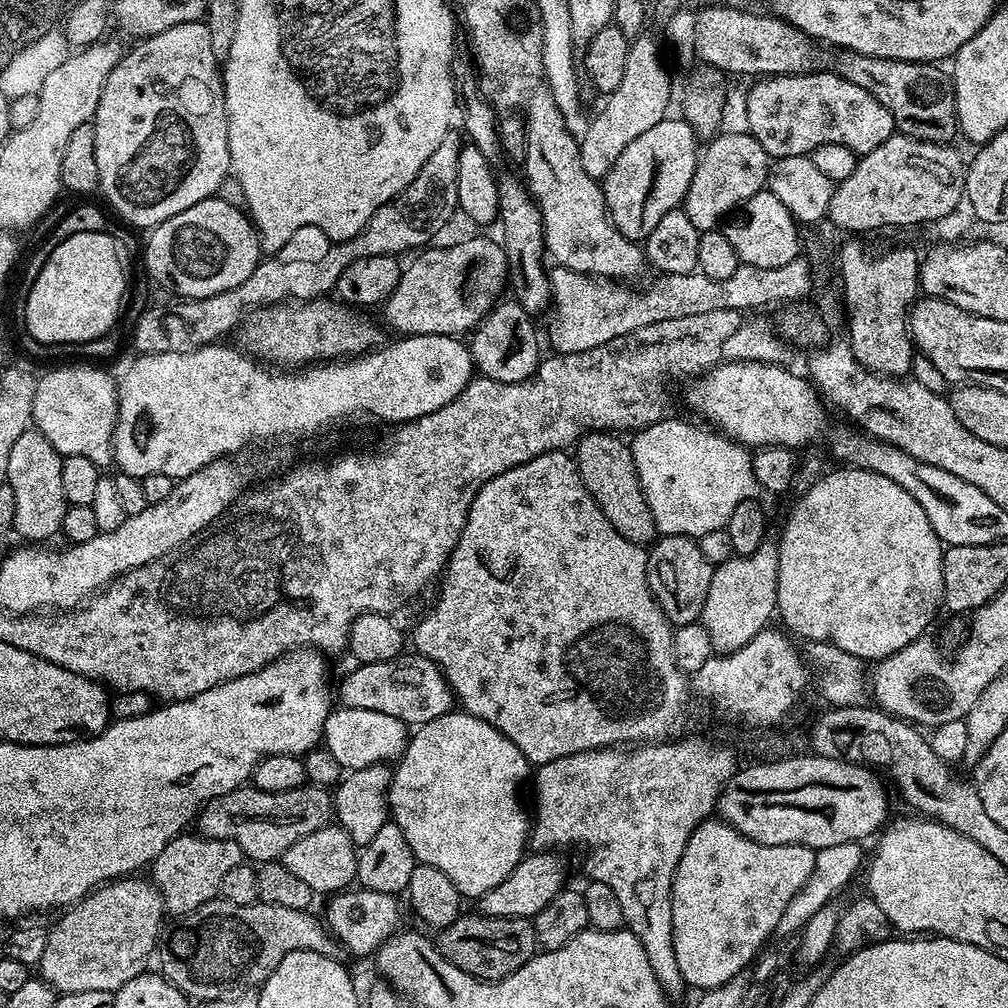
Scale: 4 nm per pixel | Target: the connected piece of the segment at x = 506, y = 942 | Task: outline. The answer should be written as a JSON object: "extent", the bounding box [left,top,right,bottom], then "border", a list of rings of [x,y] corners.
{"extent":[434,914,537,982],"border":[[[462,914],[450,926],[439,929],[434,943],[440,953],[458,966],[466,974],[479,980],[495,982],[514,974],[537,951],[536,931],[532,929],[532,920],[510,918],[509,916],[486,916]]]}

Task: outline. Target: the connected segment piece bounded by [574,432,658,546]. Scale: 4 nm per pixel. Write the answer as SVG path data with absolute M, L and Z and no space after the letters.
M590 432L581 436L574 445L576 469L580 472L580 481L594 502L598 502L598 510L606 514L610 526L614 526L622 538L648 546L658 536L654 514L650 514L650 506L646 506L646 498L640 489L632 449L620 440L623 439L611 432Z

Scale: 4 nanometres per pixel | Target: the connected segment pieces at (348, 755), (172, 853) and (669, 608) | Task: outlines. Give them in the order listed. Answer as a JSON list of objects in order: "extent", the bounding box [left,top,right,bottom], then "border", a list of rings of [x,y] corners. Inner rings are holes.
[{"extent":[322,706,409,770],"border":[[[340,706],[326,718],[322,744],[330,750],[330,754],[334,754],[334,758],[338,758],[341,769],[351,770],[395,761],[403,756],[409,739],[409,725],[403,724],[398,718],[390,718],[390,714]]]},{"extent":[150,834,246,916],"border":[[[199,834],[188,835],[175,836],[150,865],[150,879],[160,889],[165,909],[176,916],[185,916],[198,906],[217,899],[222,886],[222,877],[233,866],[245,863],[246,860],[238,842]]]},{"extent":[647,536,714,626],"border":[[[660,536],[647,549],[648,585],[654,598],[674,626],[694,624],[700,620],[710,590],[714,565],[706,562],[699,543],[691,536]]]}]

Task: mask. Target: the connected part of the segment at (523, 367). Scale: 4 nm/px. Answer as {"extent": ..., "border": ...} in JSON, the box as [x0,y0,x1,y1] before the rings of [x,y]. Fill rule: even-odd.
{"extent":[470,302,542,382],"border":[[[500,302],[476,325],[470,336],[470,351],[475,371],[494,382],[522,382],[529,380],[540,366],[542,351],[536,337],[533,317],[521,304]]]}

